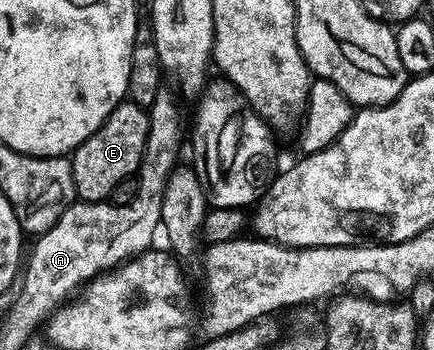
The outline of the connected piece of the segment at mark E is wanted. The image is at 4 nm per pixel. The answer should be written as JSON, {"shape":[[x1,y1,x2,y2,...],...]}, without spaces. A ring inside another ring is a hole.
{"shape":[[132,100,120,102,104,124,91,136,87,136,87,140,83,140,83,144,79,144,71,155,71,172,77,198,86,204,104,202,115,184,134,177,143,160,148,131,148,109]]}

